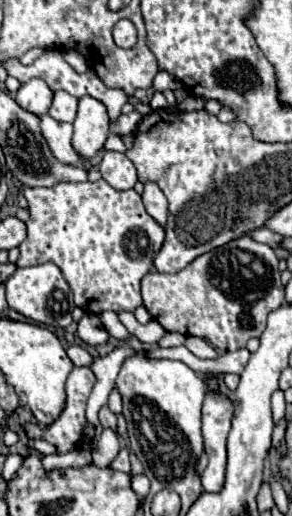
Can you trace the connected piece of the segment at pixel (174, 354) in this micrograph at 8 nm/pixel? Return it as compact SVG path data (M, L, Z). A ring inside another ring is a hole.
M180 345L180 347L172 347L172 349L150 349L148 355L156 357L156 359L184 361L196 373L222 375L222 373L242 373L242 369L246 367L246 361L250 357L250 351L236 349L236 351L226 351L226 353L218 355L216 359L198 359L184 345Z

